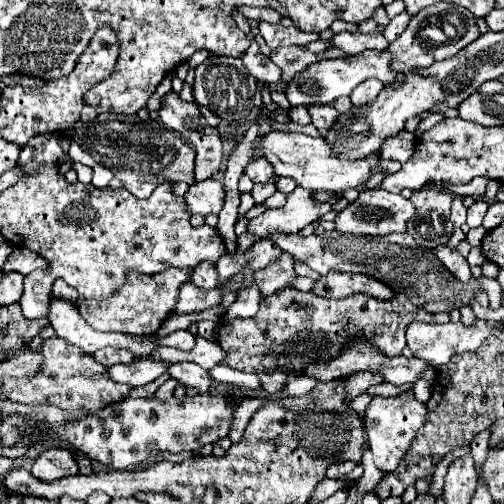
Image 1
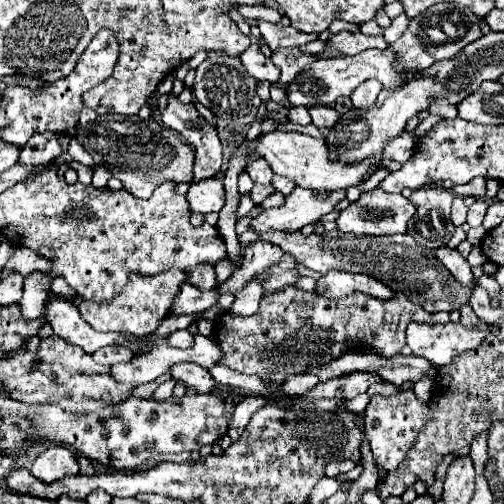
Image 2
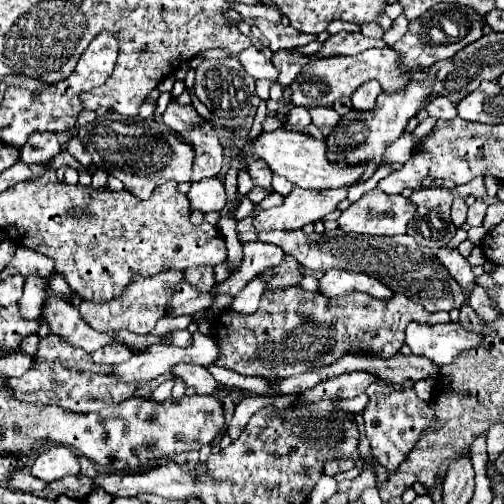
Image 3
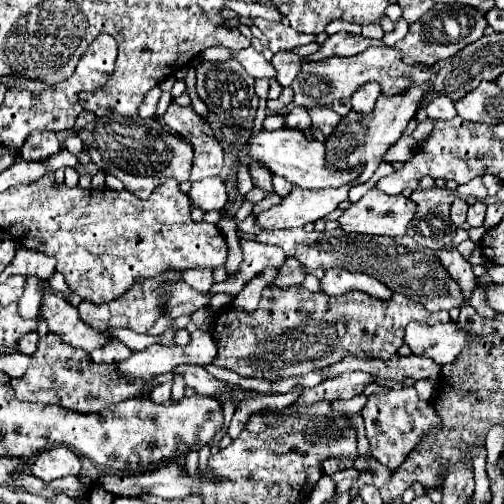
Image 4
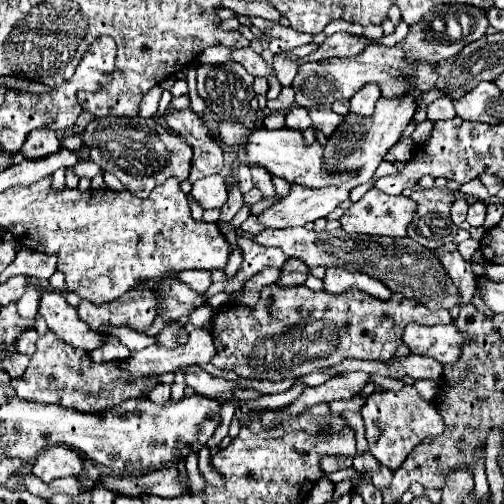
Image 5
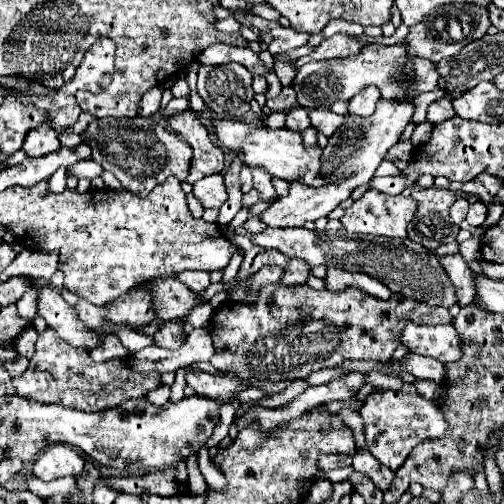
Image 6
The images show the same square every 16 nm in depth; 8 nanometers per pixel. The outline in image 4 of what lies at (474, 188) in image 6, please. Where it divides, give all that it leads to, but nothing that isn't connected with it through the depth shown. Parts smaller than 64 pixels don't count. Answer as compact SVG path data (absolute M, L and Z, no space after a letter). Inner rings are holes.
M476 177L470 182L460 185L456 189L459 197L462 199L468 198L470 195L477 199L486 199L488 197L487 189L484 186L481 177Z

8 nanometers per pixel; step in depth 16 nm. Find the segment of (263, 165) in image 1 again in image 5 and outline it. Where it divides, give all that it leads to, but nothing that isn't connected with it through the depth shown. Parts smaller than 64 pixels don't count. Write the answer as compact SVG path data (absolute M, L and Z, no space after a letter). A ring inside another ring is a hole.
M254 166L252 168L252 178L254 178L254 188L258 188L262 192L262 200L276 196L276 190L272 186L272 176L264 168Z

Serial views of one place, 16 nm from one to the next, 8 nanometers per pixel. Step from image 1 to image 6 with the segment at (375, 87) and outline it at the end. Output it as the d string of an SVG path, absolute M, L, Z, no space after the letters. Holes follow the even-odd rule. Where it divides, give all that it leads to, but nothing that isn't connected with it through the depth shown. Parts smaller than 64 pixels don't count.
M364 88L356 98L348 102L348 116L370 116L376 108L380 94L376 88Z

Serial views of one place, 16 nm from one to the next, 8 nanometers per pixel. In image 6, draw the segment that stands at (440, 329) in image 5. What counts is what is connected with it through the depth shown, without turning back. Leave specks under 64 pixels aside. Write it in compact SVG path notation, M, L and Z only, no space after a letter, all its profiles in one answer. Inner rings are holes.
M408 322L404 332L400 334L400 344L406 346L412 354L420 356L434 356L440 358L444 364L460 360L460 336L452 328L446 326L418 326Z

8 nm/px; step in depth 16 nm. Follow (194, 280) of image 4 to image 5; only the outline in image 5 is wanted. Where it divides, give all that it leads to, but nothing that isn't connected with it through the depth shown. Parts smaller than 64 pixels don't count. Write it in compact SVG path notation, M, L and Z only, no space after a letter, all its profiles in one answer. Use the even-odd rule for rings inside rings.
M184 270L184 272L178 274L178 280L188 284L196 292L204 292L212 284L210 272L202 272L202 270Z

